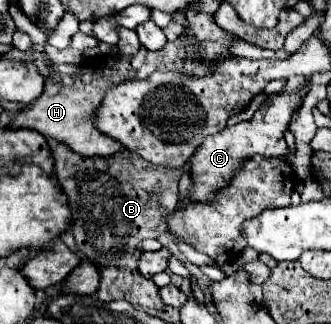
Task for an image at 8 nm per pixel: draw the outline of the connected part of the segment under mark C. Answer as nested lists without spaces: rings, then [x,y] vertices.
[[[290,78],[286,82],[284,92],[280,92],[272,102],[266,102],[252,120],[240,122],[234,126],[226,126],[222,132],[206,138],[202,146],[196,150],[196,154],[190,158],[190,176],[192,176],[192,186],[188,190],[188,202],[212,202],[218,190],[226,188],[232,180],[232,176],[242,168],[244,160],[250,160],[254,156],[264,156],[264,158],[280,158],[286,156],[286,142],[284,142],[284,132],[288,130],[290,122],[288,116],[292,116],[294,106],[302,102],[302,94],[298,88],[302,84],[310,84],[308,78]]]

